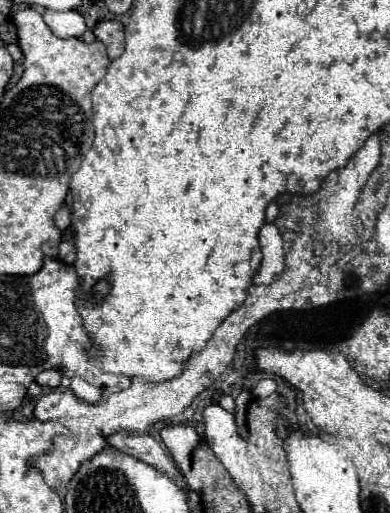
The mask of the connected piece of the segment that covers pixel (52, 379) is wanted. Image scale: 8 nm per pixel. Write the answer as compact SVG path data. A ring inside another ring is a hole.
M43 371L43 373L39 373L39 377L35 379L41 387L51 387L51 389L55 389L55 387L59 387L61 385L61 371Z

